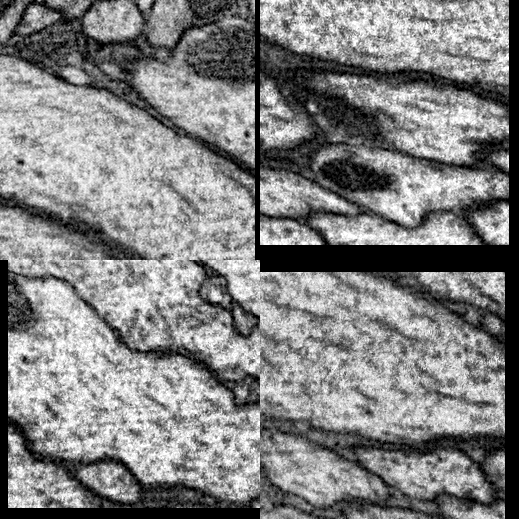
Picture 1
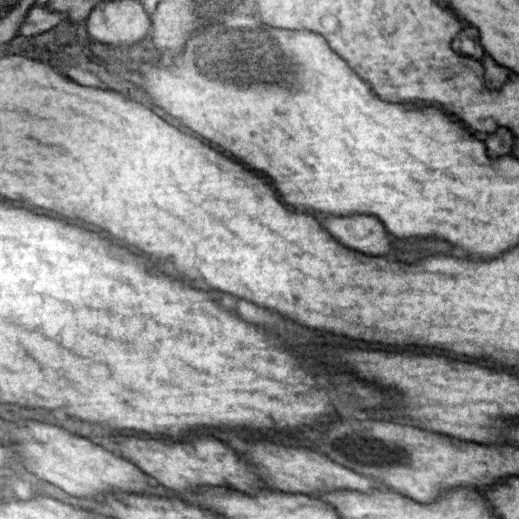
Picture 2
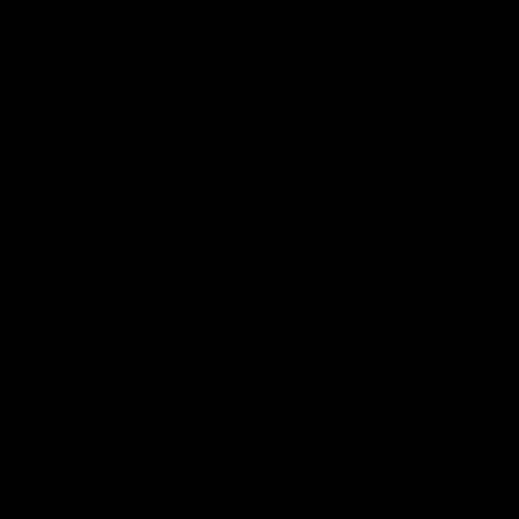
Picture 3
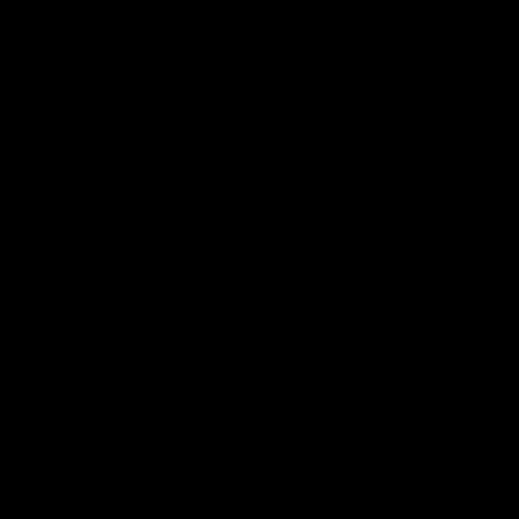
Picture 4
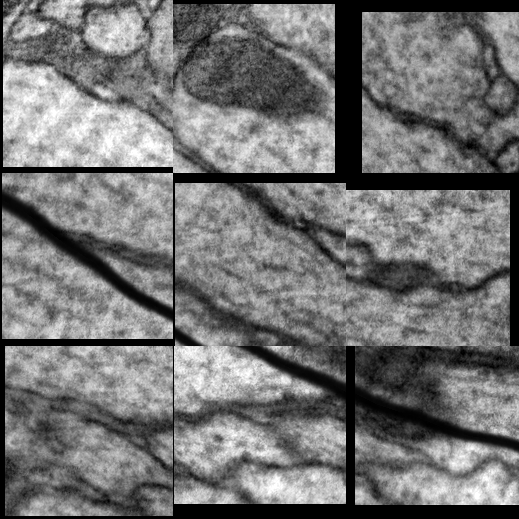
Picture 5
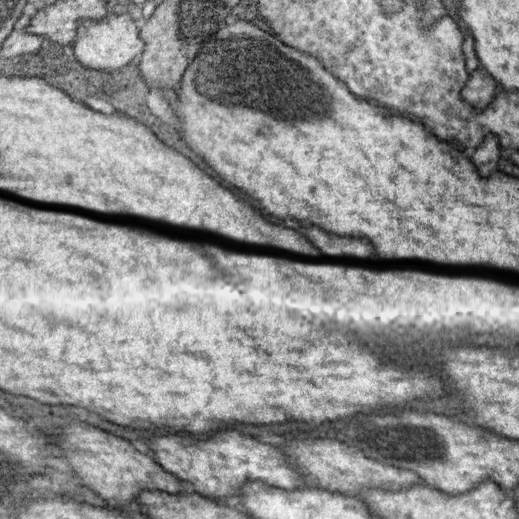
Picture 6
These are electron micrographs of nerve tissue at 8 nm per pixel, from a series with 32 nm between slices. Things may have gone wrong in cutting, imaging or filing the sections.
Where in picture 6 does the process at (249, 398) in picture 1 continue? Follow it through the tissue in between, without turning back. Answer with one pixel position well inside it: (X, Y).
(487, 157)

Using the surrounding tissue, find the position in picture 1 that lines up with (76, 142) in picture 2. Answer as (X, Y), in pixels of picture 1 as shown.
(71, 142)

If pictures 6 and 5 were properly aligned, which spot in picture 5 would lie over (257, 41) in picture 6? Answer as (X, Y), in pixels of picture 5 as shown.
(250, 43)

